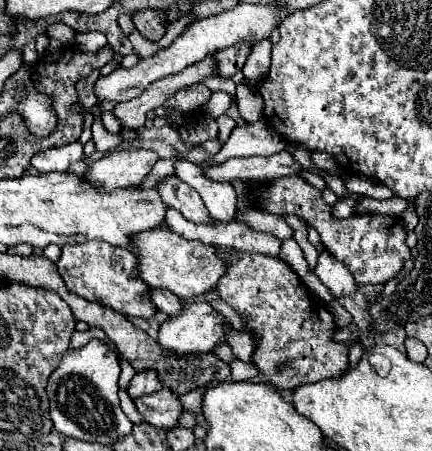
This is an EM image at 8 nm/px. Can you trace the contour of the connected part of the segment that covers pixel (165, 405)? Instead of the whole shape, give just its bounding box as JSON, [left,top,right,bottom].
[134,387,184,429]

